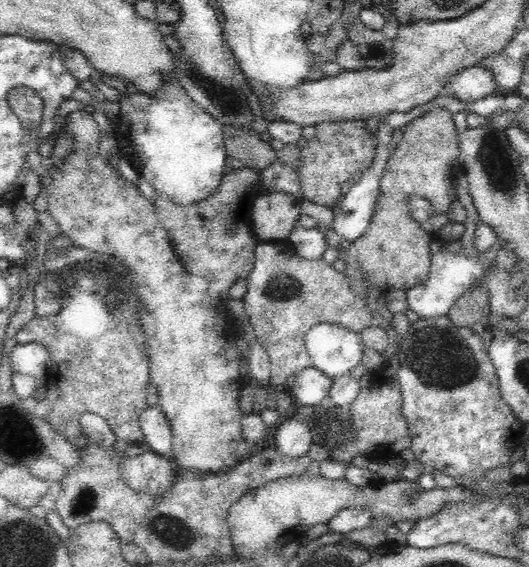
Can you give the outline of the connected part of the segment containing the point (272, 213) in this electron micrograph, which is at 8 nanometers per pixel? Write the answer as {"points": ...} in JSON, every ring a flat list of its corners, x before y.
{"points":[[264,190,264,194,260,194,251,211,252,233,258,241,288,239,289,235,296,229,301,214,300,201,296,196,280,191,268,192,268,190]]}

